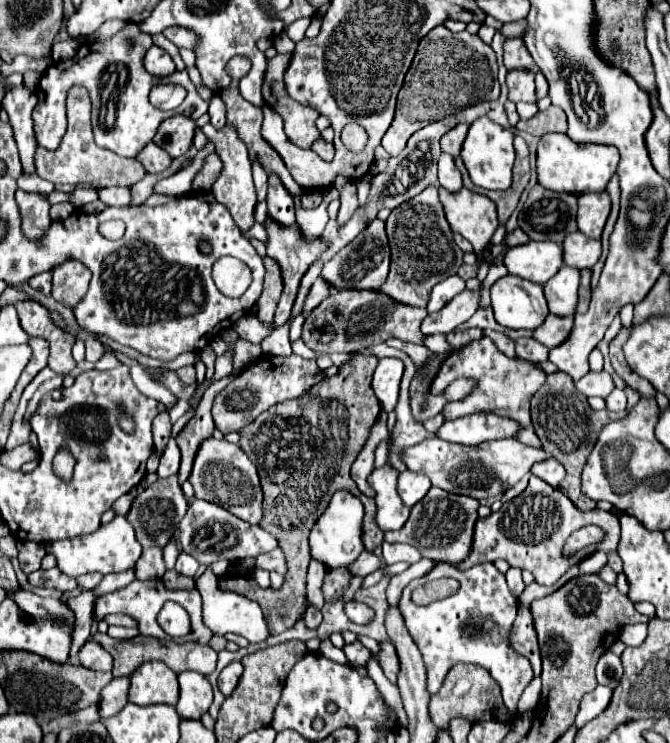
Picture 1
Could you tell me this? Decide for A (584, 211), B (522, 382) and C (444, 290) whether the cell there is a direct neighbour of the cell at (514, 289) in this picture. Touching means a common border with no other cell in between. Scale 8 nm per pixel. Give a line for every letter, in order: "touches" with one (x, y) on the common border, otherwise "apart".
A: apart
B: apart
C: apart

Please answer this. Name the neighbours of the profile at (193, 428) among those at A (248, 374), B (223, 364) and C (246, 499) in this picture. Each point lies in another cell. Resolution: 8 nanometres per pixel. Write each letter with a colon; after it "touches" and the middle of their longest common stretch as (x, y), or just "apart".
A: touches (212, 403)
B: touches (220, 379)
C: touches (196, 455)

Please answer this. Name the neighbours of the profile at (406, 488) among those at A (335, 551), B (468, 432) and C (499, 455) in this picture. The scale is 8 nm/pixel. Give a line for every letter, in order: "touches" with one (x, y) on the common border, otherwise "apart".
A: apart
B: apart
C: touches (422, 474)

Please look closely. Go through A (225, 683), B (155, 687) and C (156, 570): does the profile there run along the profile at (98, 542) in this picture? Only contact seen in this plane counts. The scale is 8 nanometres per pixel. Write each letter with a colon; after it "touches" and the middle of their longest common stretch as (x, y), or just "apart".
A: apart
B: apart
C: touches (139, 557)

